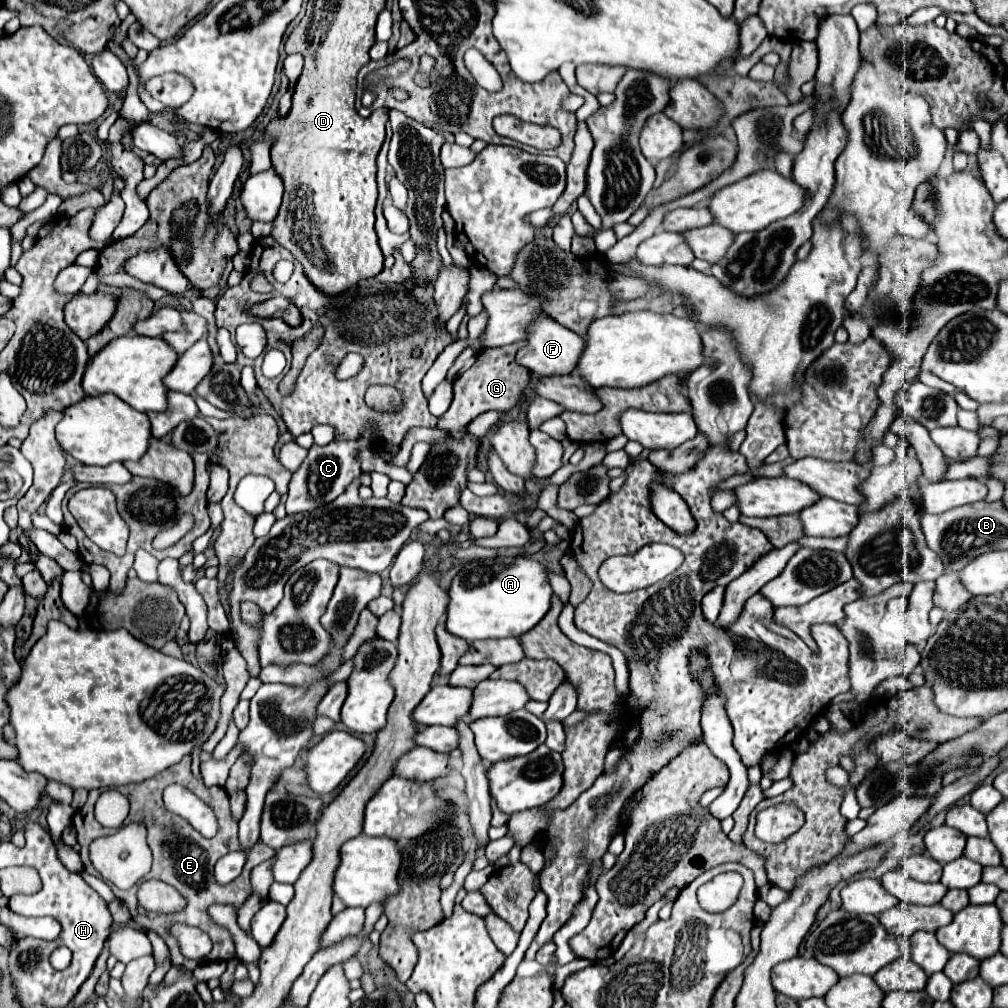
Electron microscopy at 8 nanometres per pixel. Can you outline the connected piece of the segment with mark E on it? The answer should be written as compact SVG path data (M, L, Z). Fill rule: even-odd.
M185 755L181 763L173 765L171 769L165 769L163 773L159 773L159 775L153 777L153 779L147 779L147 781L141 781L141 783L129 783L127 787L115 787L115 789L121 791L121 793L129 799L129 803L131 803L131 811L129 811L129 815L127 815L127 819L125 819L123 825L129 825L129 823L135 823L135 821L137 821L137 823L145 823L145 827L147 827L147 845L149 845L151 851L153 851L153 869L151 869L151 873L147 875L147 879L161 879L161 881L173 885L173 887L185 897L187 905L185 905L185 909L181 909L181 911L177 911L177 913L173 913L173 915L153 915L153 913L145 911L143 907L139 907L139 905L135 903L135 891L137 891L135 887L129 889L129 891L121 891L121 889L117 889L117 887L111 887L113 893L115 893L115 897L119 897L121 901L125 901L125 903L129 905L129 909L131 909L131 919L133 919L141 929L145 929L145 931L155 931L155 933L169 945L169 949L171 949L171 963L173 963L175 967L183 967L183 969L187 969L187 971L193 971L193 969L195 969L197 965L201 965L201 963L207 963L207 961L227 961L229 957L233 957L235 945L231 945L231 937L227 937L227 931L223 931L223 927L215 925L215 923L207 917L207 907L209 907L211 903L231 903L231 905L235 905L235 907L239 909L241 903L243 903L243 901L247 899L247 895L251 893L251 883L249 883L249 873L251 873L251 869L253 869L255 865L259 865L259 863L271 859L277 851L271 849L269 845L263 845L261 841L257 841L255 845L251 845L251 847L247 849L247 853L245 853L245 855L247 855L247 863L245 863L245 867L243 867L243 873L241 873L235 881L231 881L229 885L217 885L217 883L213 881L213 865L215 865L215 861L217 861L219 857L227 855L227 851L237 851L237 849L241 847L241 843L239 843L239 831L237 831L237 821L233 819L233 815L231 815L231 811L229 811L227 795L225 795L225 793L223 793L221 797L213 795L215 789L205 787L205 783L203 783L201 779L197 779L197 777L191 773L191 755ZM171 783L181 783L181 785L185 785L187 789L191 789L197 797L201 797L201 799L215 811L215 815L217 815L217 819L219 819L219 833L217 833L213 839L201 837L185 819L181 819L179 815L175 815L175 813L171 813L171 811L165 809L165 805L163 805L163 789L165 789L167 785L171 785ZM171 921L181 921L181 923L187 923L187 925L193 925L193 927L203 929L203 931L211 937L211 941L213 941L211 953L209 953L207 957L199 959L199 961L185 959L185 957L181 955L179 947L177 947L177 941L175 941L175 939L169 935L169 931L167 931L167 925L169 925Z

